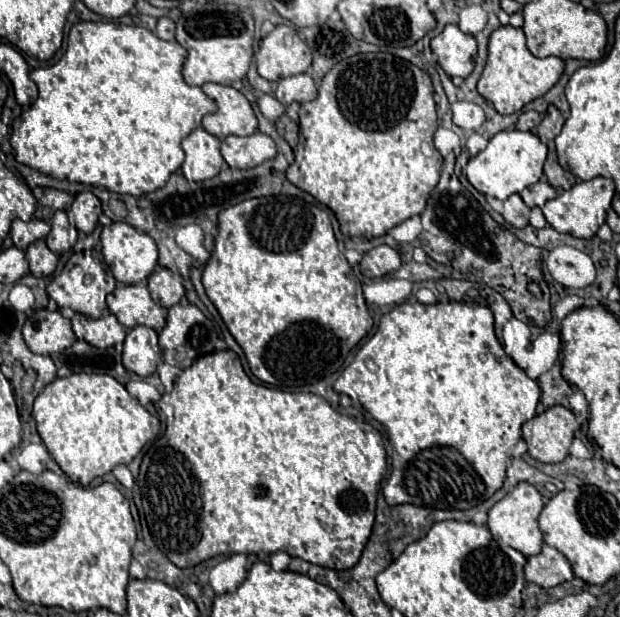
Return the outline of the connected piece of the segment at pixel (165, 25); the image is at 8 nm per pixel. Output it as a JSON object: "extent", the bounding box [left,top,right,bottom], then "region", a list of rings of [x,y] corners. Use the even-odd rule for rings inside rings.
{"extent":[157,18,175,40],"region":[[[161,18],[157,22],[157,36],[161,40],[175,40],[175,22],[169,18]]]}

